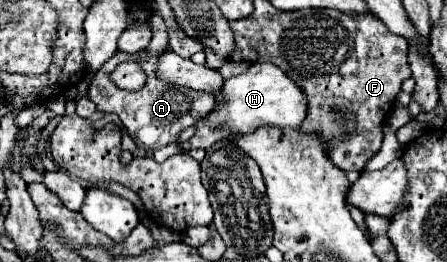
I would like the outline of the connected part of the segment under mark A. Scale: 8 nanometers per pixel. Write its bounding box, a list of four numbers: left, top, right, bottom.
[88,51,216,151]

